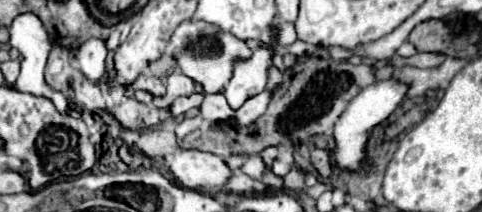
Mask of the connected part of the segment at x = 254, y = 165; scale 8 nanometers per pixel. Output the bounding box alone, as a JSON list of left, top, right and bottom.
[241,156,267,178]

